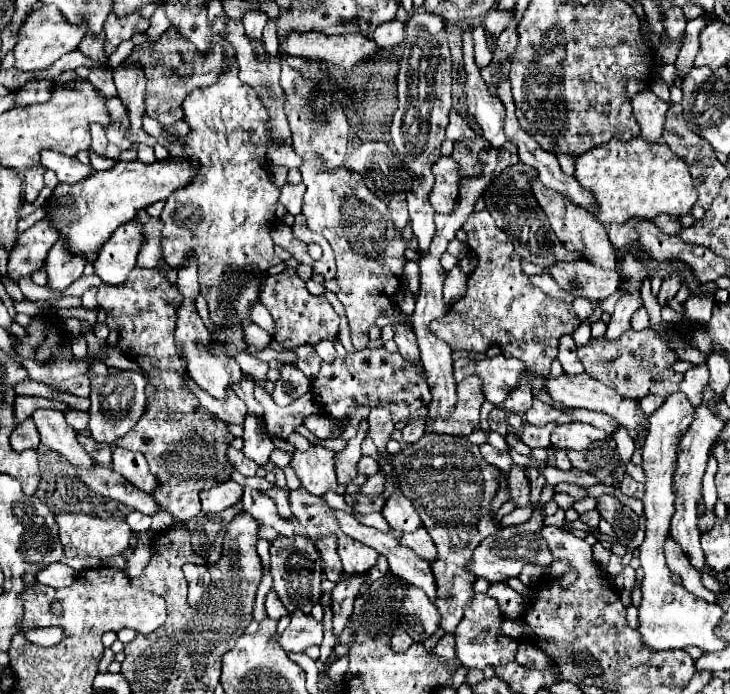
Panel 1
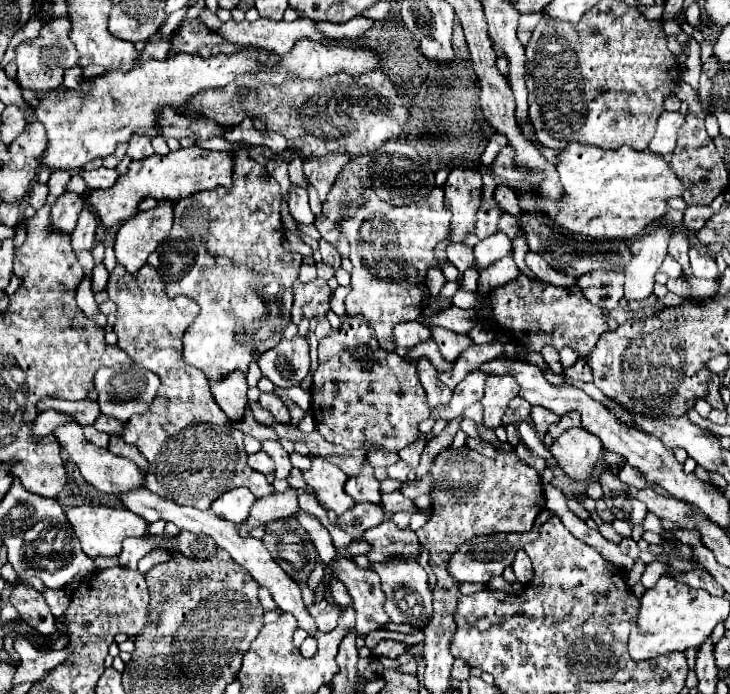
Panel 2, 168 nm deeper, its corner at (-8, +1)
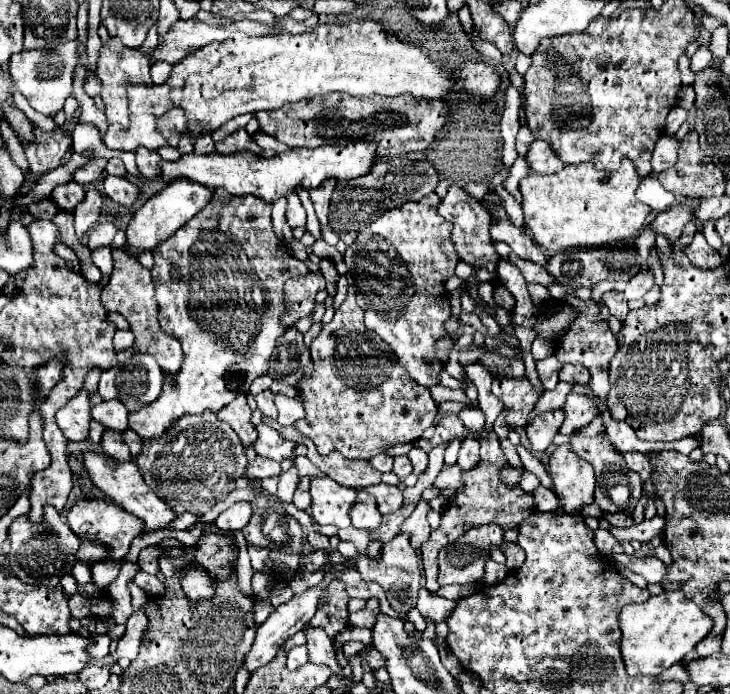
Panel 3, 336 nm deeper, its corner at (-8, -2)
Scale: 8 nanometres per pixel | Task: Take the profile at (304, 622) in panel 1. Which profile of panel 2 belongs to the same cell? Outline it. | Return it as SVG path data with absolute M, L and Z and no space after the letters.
M320 602L316 606L308 606L308 614L314 618L316 628L320 632L332 632L336 628L336 620L340 616L340 606L330 606L328 602Z

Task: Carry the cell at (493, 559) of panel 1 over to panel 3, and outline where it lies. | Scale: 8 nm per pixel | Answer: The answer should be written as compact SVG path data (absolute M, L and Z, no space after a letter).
M482 525L466 531L452 545L438 553L440 585L470 585L484 577L484 563L490 559L490 545L500 545L500 527Z

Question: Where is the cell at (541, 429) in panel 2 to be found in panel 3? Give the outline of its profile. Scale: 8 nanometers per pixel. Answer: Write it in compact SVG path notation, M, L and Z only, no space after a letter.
M562 409L546 411L546 413L536 415L526 425L526 437L532 445L532 449L534 451L546 451L552 445L562 421L564 421L564 411Z

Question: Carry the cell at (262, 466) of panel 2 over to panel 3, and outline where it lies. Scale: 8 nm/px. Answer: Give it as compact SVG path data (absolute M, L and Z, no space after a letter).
M258 455L258 457L254 459L254 463L246 469L246 475L248 475L248 477L254 477L254 479L276 477L276 475L280 475L280 463L270 461L270 459Z

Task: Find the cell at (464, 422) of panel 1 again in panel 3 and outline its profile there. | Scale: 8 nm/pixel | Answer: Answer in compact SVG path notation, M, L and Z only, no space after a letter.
M498 377L492 383L492 393L508 407L506 423L510 427L524 427L528 423L530 411L542 397L542 391L536 389L526 377Z

